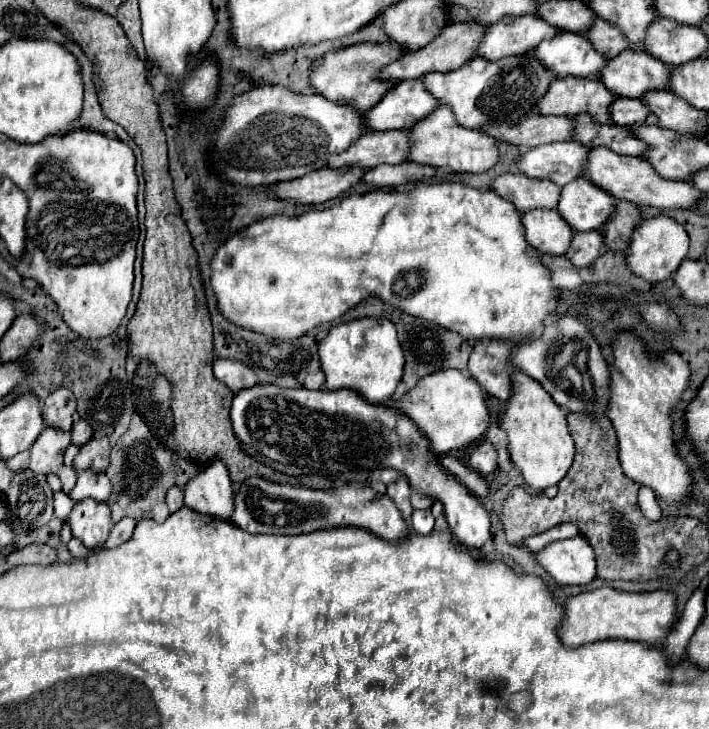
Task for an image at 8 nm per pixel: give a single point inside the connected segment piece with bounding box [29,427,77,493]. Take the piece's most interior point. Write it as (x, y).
(47, 452)

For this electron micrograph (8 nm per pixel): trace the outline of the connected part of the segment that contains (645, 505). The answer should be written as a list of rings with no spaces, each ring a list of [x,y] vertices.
[[[647,487],[639,489],[639,507],[647,519],[651,519],[651,521],[661,519],[661,509],[659,509],[659,503],[651,489],[647,489]]]

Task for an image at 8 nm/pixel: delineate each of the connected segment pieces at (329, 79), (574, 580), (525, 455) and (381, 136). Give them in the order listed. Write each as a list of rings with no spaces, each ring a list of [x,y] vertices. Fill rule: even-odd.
[[[357,43],[339,51],[331,51],[323,55],[319,63],[315,63],[311,85],[329,101],[351,105],[355,107],[355,111],[365,113],[369,111],[369,107],[375,107],[379,99],[383,99],[389,85],[395,87],[395,83],[379,83],[379,79],[375,79],[375,71],[379,71],[379,67],[387,67],[387,63],[393,63],[395,59],[399,59],[399,55],[405,53],[407,49],[399,47],[397,43]]]
[[[581,535],[555,541],[535,553],[537,561],[559,585],[587,585],[595,579],[595,553]]]
[[[523,371],[513,377],[513,395],[507,401],[507,411],[501,415],[501,427],[509,439],[511,461],[521,469],[525,485],[537,493],[557,485],[573,463],[573,439],[567,427],[567,411],[559,407],[539,381],[531,379]]]
[[[367,131],[363,137],[343,153],[329,155],[327,165],[331,169],[359,165],[373,169],[381,163],[403,163],[407,161],[407,131]]]

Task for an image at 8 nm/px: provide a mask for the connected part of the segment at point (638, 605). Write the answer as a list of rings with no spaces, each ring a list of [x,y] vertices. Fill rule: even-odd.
[[[599,587],[589,593],[579,593],[567,599],[565,621],[559,637],[567,647],[579,647],[603,639],[641,641],[649,645],[663,645],[671,625],[677,621],[675,595],[671,591],[643,591],[627,593],[613,587]]]

